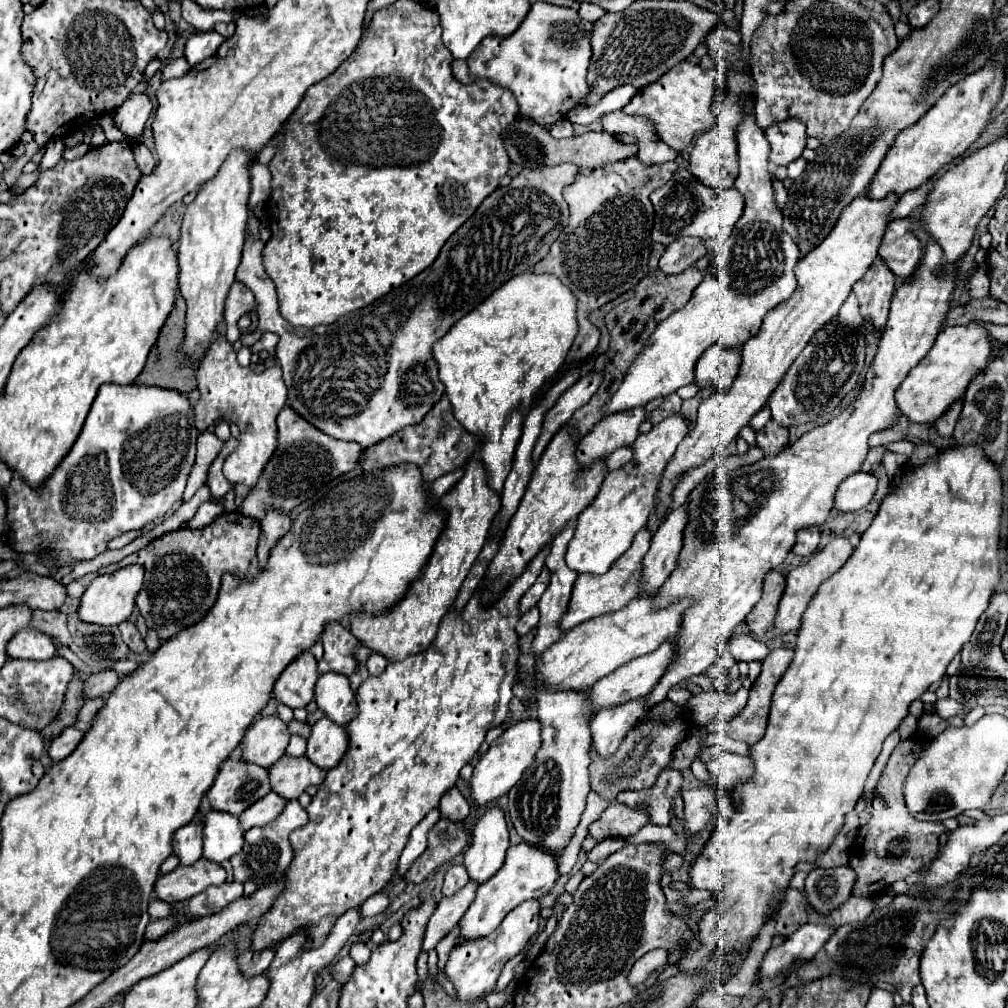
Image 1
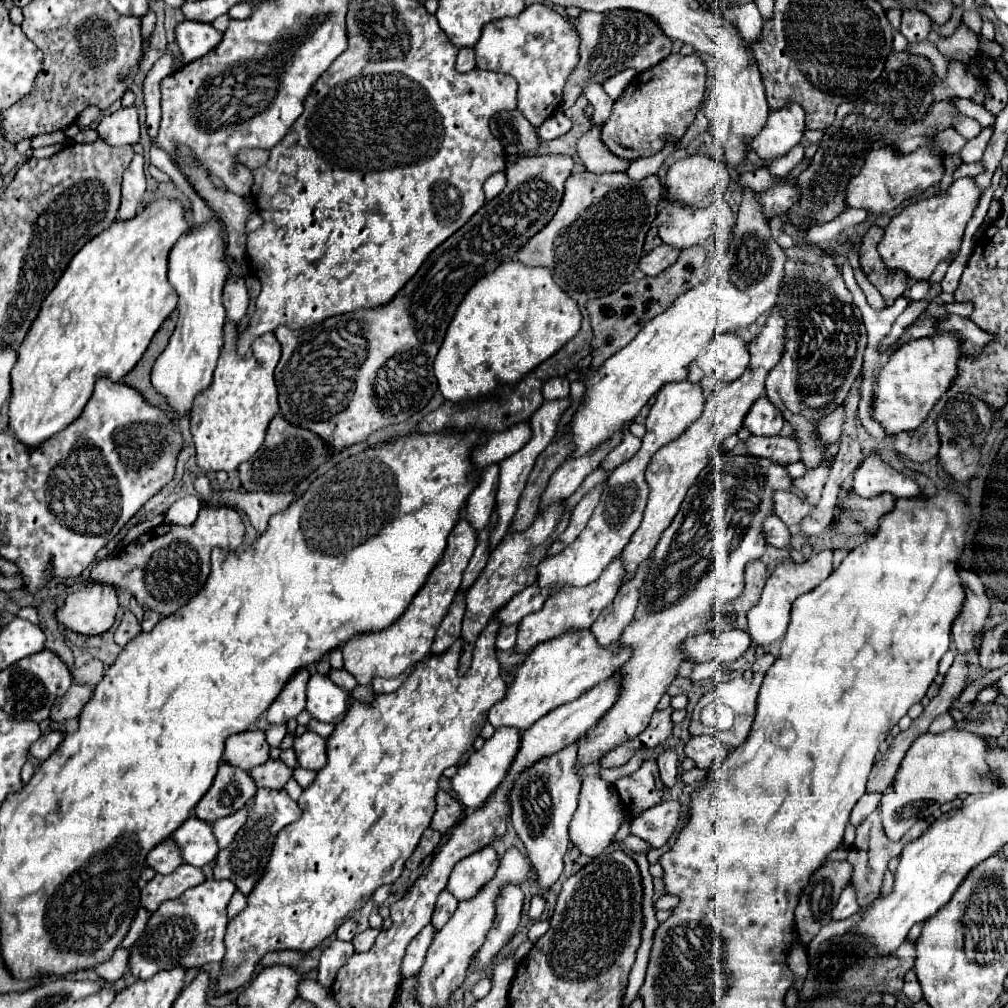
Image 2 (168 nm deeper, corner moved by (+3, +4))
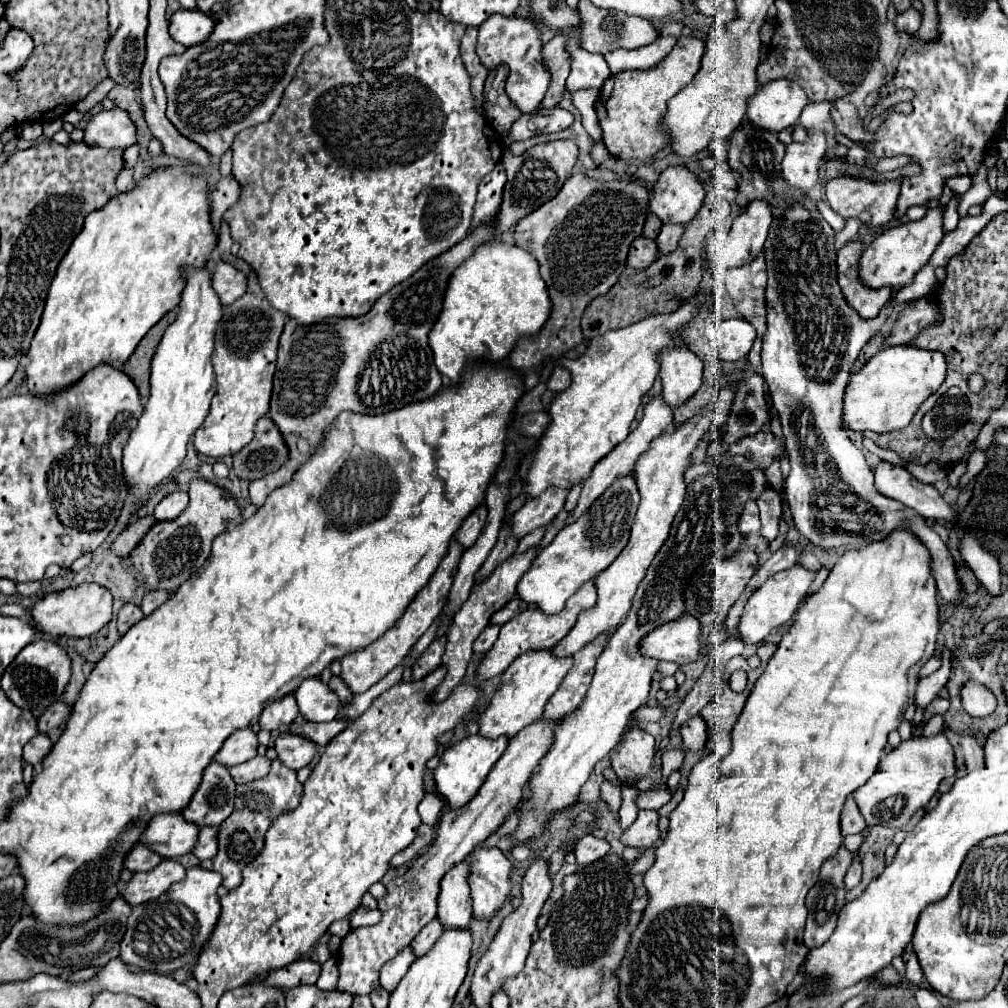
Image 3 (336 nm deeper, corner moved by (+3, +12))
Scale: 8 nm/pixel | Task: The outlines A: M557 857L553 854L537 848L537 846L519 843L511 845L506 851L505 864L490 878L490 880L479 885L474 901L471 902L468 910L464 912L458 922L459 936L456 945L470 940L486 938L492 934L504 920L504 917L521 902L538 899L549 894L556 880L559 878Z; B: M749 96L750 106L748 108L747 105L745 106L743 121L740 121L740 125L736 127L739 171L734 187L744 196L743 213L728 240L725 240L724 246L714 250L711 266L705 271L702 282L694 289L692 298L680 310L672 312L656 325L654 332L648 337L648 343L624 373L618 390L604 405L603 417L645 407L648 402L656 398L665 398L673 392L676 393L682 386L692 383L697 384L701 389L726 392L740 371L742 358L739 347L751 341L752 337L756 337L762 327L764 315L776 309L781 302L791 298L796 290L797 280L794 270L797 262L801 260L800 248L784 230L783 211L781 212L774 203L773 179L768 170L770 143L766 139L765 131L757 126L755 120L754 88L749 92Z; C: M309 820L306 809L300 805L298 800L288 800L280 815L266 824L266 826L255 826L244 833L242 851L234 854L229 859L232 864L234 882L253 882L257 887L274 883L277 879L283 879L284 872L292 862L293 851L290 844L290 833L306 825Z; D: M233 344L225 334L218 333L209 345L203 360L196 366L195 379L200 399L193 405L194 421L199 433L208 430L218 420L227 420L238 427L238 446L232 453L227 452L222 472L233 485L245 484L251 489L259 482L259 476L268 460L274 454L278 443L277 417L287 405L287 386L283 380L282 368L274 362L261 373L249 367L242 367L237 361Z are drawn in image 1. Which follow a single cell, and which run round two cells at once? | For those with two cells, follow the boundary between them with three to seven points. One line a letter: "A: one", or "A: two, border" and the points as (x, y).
A: one
B: two, border (738, 347), (728, 347), (720, 342), (712, 344), (695, 362), (695, 382)
C: one
D: one

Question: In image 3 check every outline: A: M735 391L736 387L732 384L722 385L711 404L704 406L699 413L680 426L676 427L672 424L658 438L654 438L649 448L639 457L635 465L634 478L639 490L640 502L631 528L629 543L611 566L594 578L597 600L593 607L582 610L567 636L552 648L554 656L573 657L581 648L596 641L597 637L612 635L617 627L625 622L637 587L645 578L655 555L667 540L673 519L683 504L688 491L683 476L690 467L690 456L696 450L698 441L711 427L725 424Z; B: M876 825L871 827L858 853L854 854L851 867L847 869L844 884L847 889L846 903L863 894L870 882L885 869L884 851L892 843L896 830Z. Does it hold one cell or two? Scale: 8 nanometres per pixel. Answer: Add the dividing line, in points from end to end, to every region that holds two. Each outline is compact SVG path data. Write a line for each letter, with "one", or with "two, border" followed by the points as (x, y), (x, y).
A: one
B: two, border (858, 853), (861, 863), (861, 877), (858, 883), (848, 891)

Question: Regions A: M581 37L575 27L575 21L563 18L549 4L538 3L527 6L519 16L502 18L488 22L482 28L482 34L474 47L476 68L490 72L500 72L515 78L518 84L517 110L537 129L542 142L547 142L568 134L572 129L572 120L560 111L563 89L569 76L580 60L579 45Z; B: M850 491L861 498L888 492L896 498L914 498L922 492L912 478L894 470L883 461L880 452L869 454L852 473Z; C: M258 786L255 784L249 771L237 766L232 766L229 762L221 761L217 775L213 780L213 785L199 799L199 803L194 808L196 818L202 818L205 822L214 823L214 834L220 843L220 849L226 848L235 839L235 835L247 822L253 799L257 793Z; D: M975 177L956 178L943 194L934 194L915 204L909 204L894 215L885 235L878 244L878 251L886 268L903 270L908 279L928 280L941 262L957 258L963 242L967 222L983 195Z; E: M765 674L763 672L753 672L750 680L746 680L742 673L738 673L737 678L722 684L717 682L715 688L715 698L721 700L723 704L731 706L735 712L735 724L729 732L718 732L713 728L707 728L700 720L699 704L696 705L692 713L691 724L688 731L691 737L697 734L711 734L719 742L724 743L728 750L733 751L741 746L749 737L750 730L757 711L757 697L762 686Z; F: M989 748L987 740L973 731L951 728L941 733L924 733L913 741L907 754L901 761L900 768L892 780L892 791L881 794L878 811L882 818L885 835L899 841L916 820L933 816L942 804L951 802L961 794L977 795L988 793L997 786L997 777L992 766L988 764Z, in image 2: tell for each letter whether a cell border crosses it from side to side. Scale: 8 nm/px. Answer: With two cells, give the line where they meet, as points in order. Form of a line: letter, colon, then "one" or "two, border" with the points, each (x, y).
A: two, border (559, 111), (557, 110), (549, 115), (535, 128)
B: one
C: two, border (252, 801), (248, 801), (235, 812), (220, 817), (213, 822)
D: one
E: one
F: one

